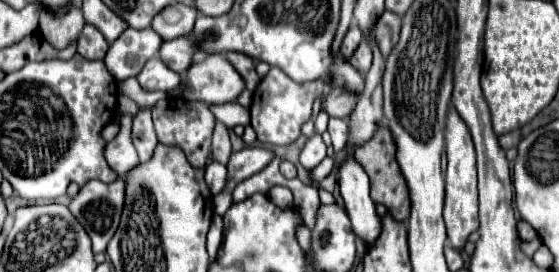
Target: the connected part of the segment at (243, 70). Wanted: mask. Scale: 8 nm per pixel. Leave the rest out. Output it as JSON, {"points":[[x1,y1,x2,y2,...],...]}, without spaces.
{"points":[[228,52,226,58,234,64,234,68,236,68,236,70,240,72,240,76,246,80,246,88,248,88,250,92,254,92,256,86,260,84,260,78,258,78,256,68,254,68,254,60,248,58,248,56,244,56,244,54,240,54,240,52]]}

